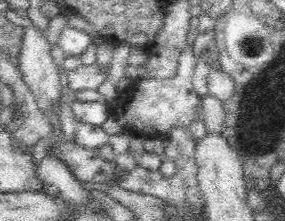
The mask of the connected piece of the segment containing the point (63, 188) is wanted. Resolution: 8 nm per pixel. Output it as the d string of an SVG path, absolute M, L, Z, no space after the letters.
M45 156L35 167L35 178L39 182L55 185L70 203L79 205L85 201L87 192L73 177L74 175L67 169L67 166L51 156Z

